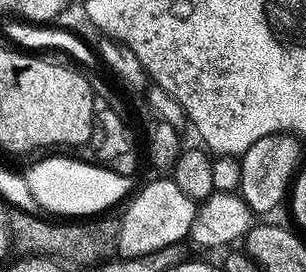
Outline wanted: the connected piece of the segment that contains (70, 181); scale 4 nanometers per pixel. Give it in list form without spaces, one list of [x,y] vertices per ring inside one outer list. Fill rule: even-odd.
[[[47,157],[37,162],[25,173],[29,191],[40,210],[55,217],[81,219],[93,217],[111,208],[119,201],[124,202],[134,190],[134,180],[118,175],[117,172],[101,168],[99,165],[73,157]],[[133,187],[133,188],[132,188]],[[51,212],[51,213],[50,213]]]

